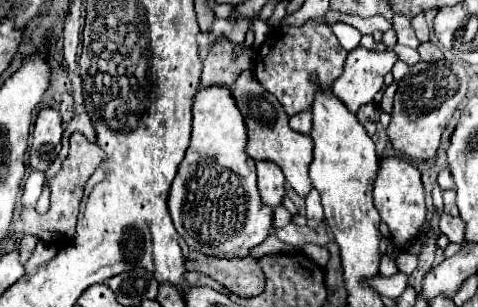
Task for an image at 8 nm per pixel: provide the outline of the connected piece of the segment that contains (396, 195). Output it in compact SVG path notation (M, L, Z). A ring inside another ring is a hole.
M383 157L383 159L379 159L379 171L377 171L373 185L375 185L373 201L381 215L381 221L389 225L391 239L393 239L395 247L405 251L419 237L417 233L421 231L421 227L425 223L425 215L427 215L419 169L403 157Z

